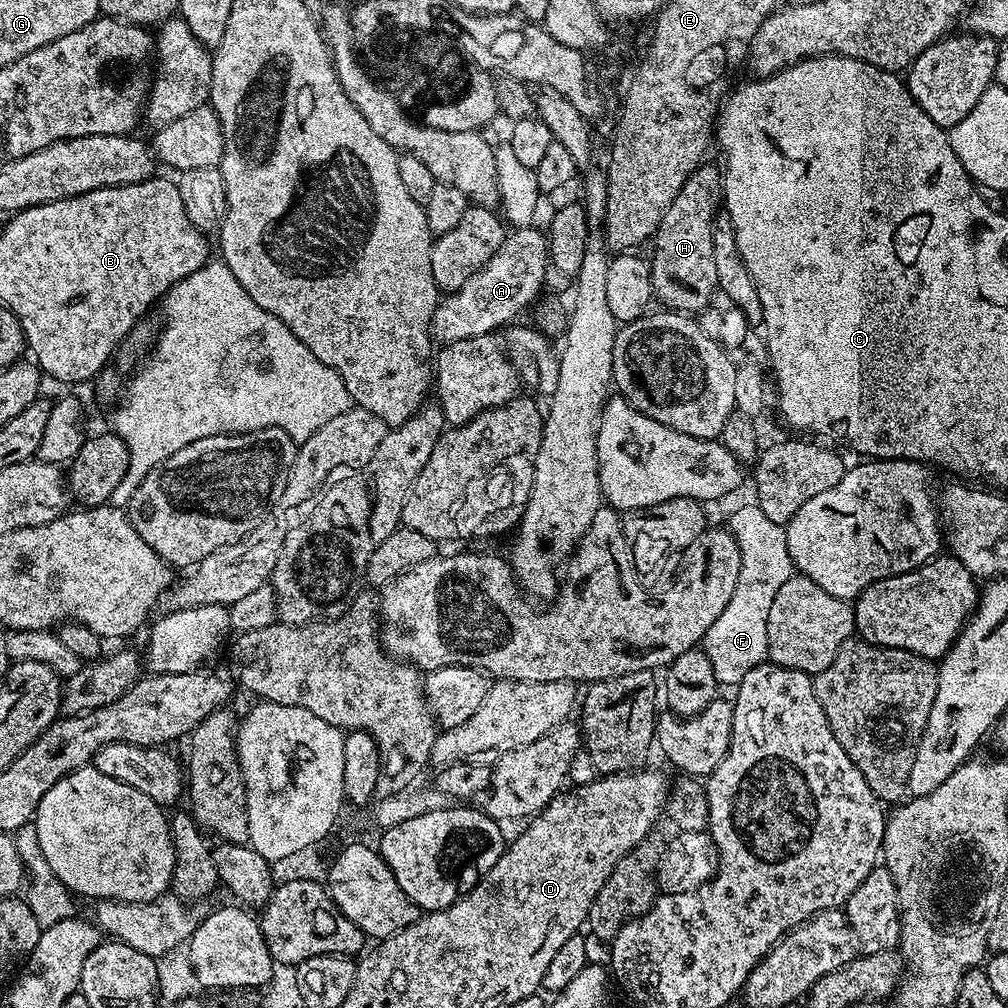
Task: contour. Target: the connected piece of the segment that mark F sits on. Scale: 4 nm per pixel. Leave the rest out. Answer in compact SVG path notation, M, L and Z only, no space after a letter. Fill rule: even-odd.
M755 503L742 505L726 524L740 544L741 572L733 597L719 614L718 622L706 630L702 647L714 666L717 681L721 685L736 686L747 672L753 672L769 659L770 606L774 606L782 584L794 574L794 565L788 549L787 531L781 525L770 522L770 518L766 518L766 514Z

